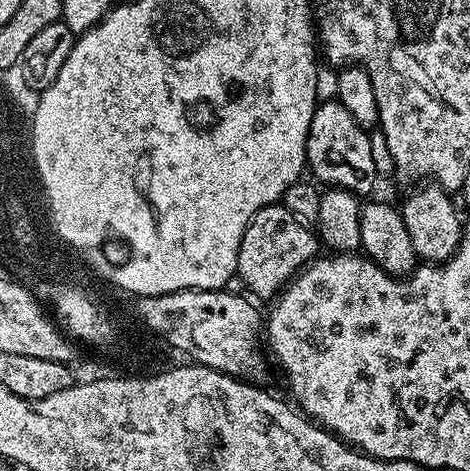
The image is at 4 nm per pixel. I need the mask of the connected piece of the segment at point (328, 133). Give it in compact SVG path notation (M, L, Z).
M337 100L319 102L313 112L311 131L307 137L307 166L327 188L352 190L360 196L374 188L377 177L373 166L370 133L362 130Z

